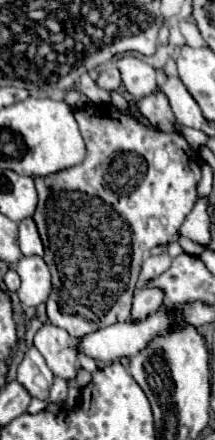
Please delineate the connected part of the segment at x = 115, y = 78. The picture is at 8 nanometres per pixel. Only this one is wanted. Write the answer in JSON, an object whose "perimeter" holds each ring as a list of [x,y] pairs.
{"perimeter":[[[109,66],[107,70],[99,72],[99,76],[97,76],[97,86],[103,88],[103,90],[119,90],[119,86],[121,86],[119,70],[117,70],[115,66]]]}

